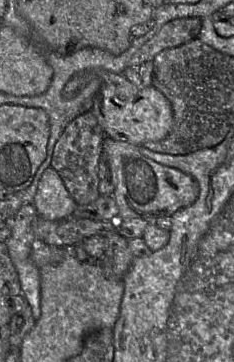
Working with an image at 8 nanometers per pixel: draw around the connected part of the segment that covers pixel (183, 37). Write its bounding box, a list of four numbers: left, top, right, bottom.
[128,17,202,68]

